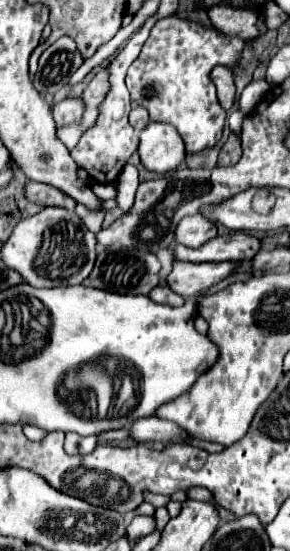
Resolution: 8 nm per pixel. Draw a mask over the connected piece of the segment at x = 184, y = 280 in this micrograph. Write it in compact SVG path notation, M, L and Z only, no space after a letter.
M183 261L173 263L173 271L167 277L167 285L179 293L181 297L195 297L201 291L209 289L211 285L217 285L231 273L235 273L241 267L241 263L235 261L223 261L223 263L201 263L201 265L189 265Z

